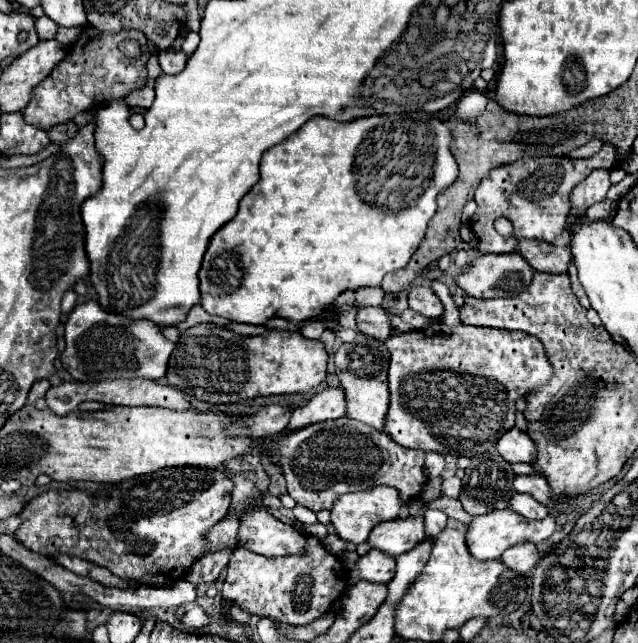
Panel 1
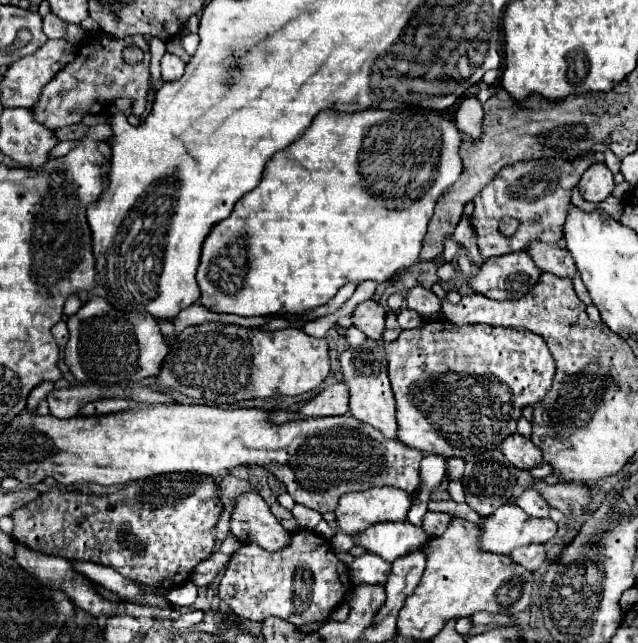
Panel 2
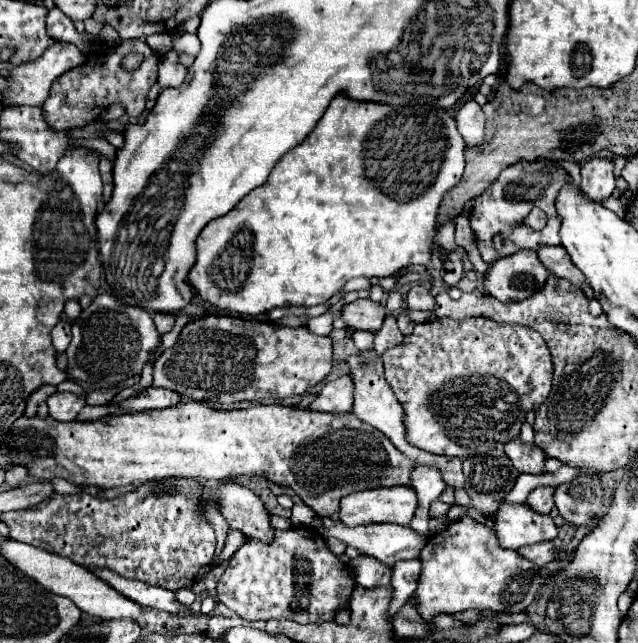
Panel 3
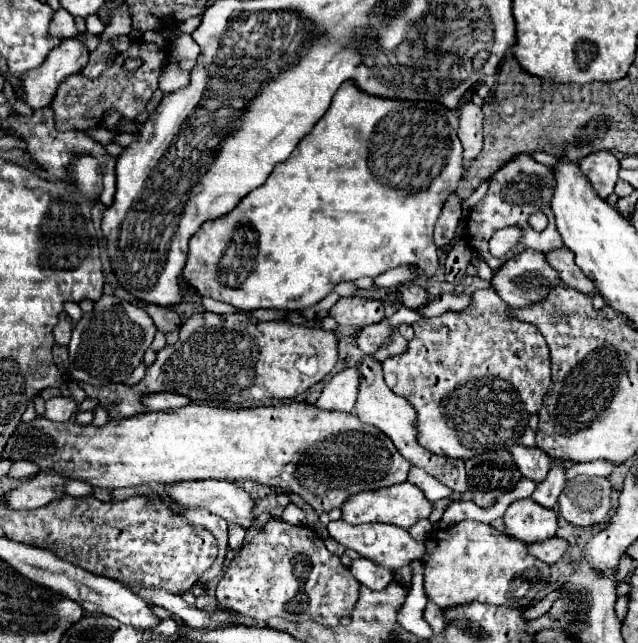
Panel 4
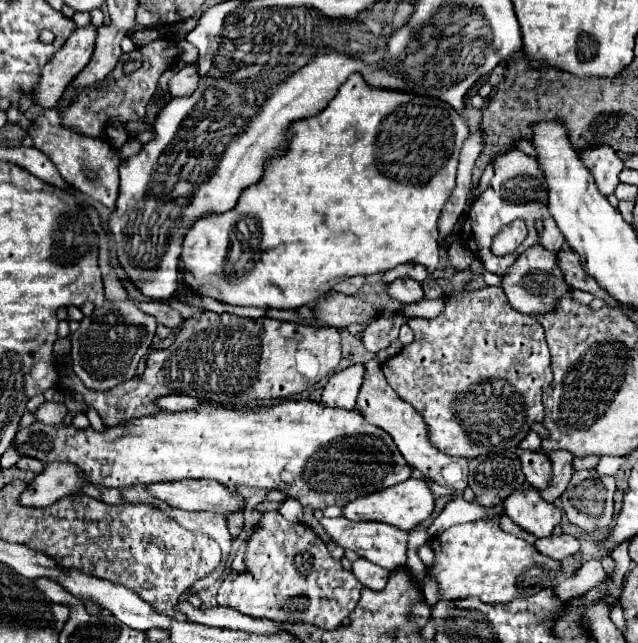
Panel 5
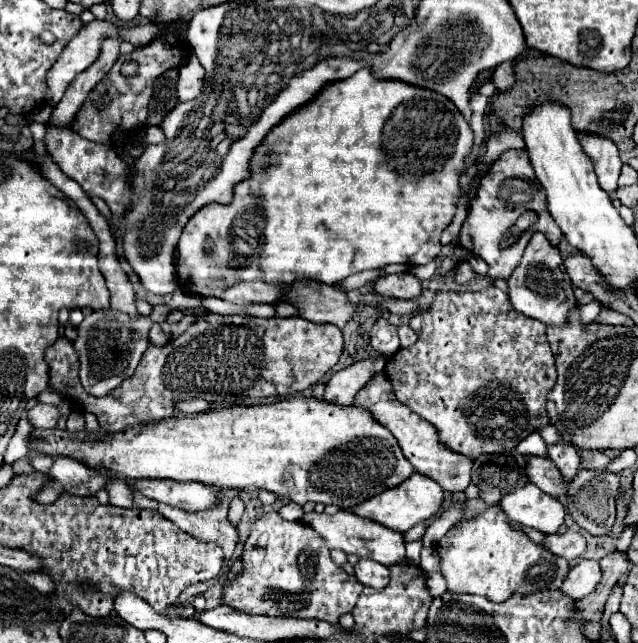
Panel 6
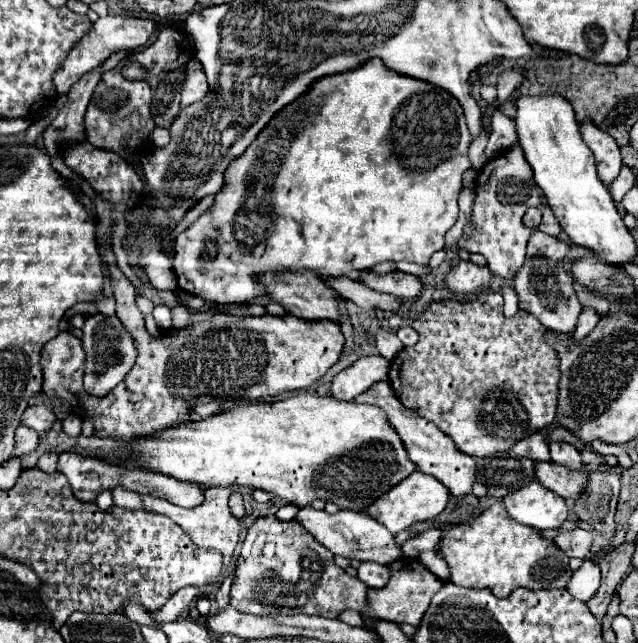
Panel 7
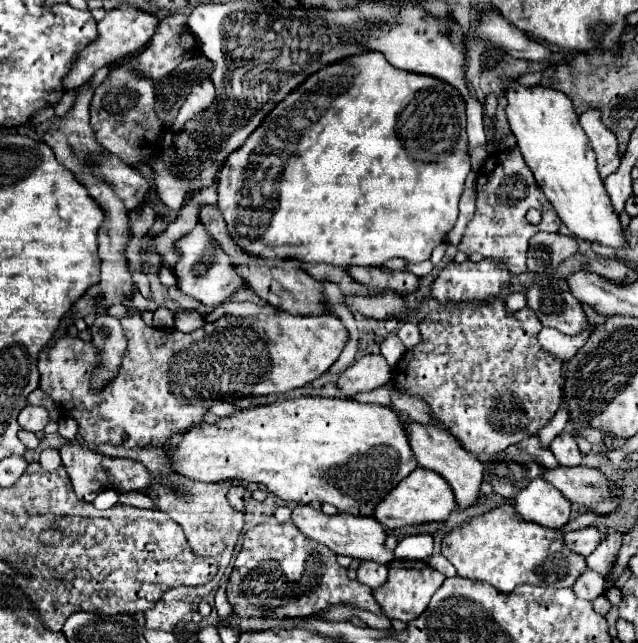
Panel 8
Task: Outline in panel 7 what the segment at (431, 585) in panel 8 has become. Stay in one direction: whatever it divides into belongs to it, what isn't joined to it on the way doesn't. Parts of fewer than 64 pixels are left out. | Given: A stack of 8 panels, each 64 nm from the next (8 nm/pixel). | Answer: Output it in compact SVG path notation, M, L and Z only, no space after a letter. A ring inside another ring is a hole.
M416 560L416 568L412 568L410 562L396 562L392 576L384 588L368 588L370 606L366 610L362 610L362 616L366 622L370 618L382 618L382 620L396 622L396 624L406 622L406 624L418 626L432 596L442 588L442 584L444 584L444 580L440 580L438 576L428 572L428 568L424 568L418 560Z

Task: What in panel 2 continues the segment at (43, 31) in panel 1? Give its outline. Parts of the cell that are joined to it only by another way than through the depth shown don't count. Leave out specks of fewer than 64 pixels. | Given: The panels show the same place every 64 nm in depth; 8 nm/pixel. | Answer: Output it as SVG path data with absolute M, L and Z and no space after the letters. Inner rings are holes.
M50 12L50 14L44 16L42 28L44 28L44 34L46 34L48 38L66 38L66 28L68 28L68 24L64 24L62 20L58 20L58 16L52 16L52 12Z

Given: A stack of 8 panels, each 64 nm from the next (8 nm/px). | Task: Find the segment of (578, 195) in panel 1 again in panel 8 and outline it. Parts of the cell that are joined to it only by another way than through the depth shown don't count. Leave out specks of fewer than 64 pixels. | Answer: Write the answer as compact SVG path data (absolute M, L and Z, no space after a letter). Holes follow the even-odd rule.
M590 108L588 112L584 112L580 116L580 126L584 128L584 132L596 152L600 176L606 178L608 174L616 172L616 168L620 164L616 134L608 132L608 128L604 128L604 122L600 122L600 110Z

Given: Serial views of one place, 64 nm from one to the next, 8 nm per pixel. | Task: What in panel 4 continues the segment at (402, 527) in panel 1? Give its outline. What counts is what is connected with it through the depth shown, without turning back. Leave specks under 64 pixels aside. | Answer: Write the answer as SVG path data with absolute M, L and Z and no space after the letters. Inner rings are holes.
M338 520L338 522L328 522L328 532L330 536L346 546L346 548L352 548L356 550L360 556L384 566L384 568L390 568L390 570L396 570L396 568L402 568L406 564L410 564L412 560L424 560L424 544L420 542L414 542L410 538L410 534L404 530L404 528L398 528L398 526L392 526L392 524L362 524L362 526L352 526L344 520Z

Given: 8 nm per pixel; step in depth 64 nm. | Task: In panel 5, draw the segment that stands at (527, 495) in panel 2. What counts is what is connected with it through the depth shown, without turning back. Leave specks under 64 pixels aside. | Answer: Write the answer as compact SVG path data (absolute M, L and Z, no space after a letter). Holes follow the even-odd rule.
M560 450L560 452L550 452L548 456L550 456L550 460L552 460L552 470L554 470L554 474L552 474L552 484L550 484L550 488L542 490L540 494L542 494L544 500L556 502L556 500L560 498L560 494L566 490L572 474L574 474L574 468L572 468L574 456L572 456L572 452L564 452L564 450Z

